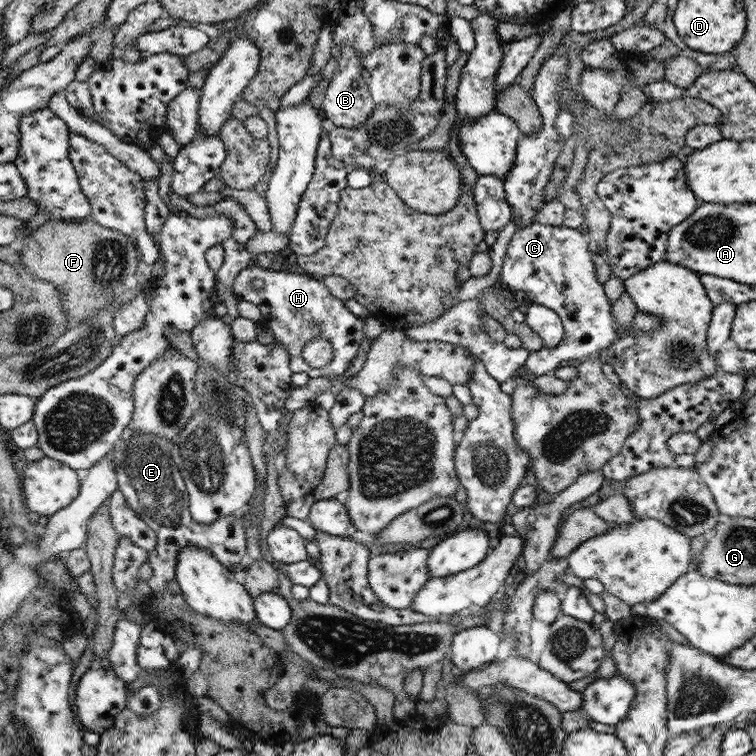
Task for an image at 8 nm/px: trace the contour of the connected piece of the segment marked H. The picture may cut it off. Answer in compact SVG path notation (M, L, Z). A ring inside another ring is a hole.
M254 261L249 267L244 268L239 276L236 276L233 289L238 299L252 302L260 308L263 318L258 321L258 324L270 329L270 332L274 334L274 341L280 342L288 350L290 370L293 373L305 372L307 379L326 377L333 380L335 376L344 374L352 366L364 336L366 322L348 310L344 301L334 297L321 278L305 275L292 266L260 268ZM254 278L264 280L267 286L266 292L256 293L250 288L250 282ZM325 326L330 333L329 341L333 346L334 357L326 367L314 368L304 360L304 343L312 339L314 334L320 334L325 330Z

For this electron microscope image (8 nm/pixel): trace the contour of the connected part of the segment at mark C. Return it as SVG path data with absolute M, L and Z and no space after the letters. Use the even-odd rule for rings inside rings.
M532 222L528 227L518 229L510 239L504 261L502 261L501 270L499 273L499 280L503 285L507 286L511 292L515 290L522 290L528 294L530 300L534 303L544 305L552 309L560 319L564 327L564 337L562 340L550 348L544 347L540 351L532 350L526 359L525 364L520 368L526 376L532 376L535 379L547 373L553 372L558 367L562 366L562 362L569 362L570 364L581 364L584 360L588 360L596 354L603 353L606 348L612 346L615 342L624 336L624 334L642 334L646 332L647 336L652 336L653 332L662 326L662 320L647 313L646 311L637 311L632 319L630 325L624 327L616 327L614 325L614 315L612 315L613 305L610 303L604 287L598 281L596 268L590 254L587 237L581 231L568 228L562 225L546 225L542 223Z

